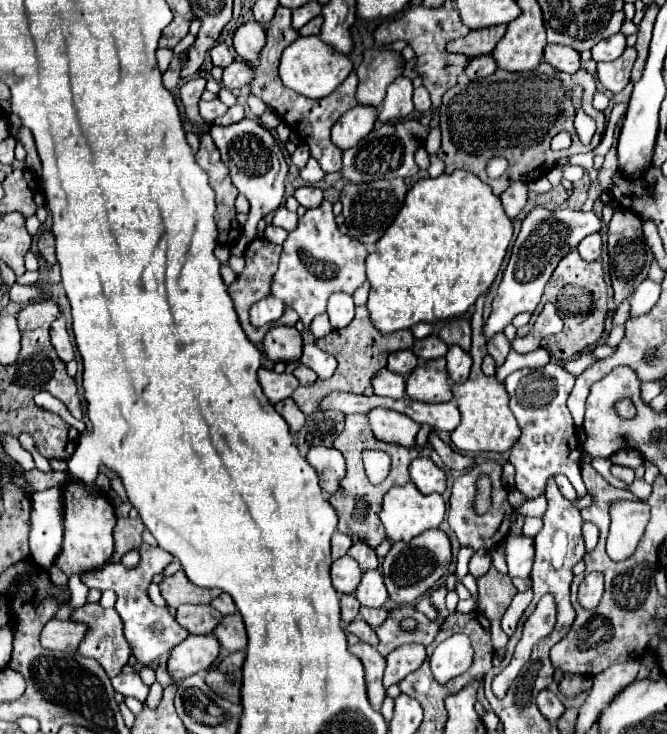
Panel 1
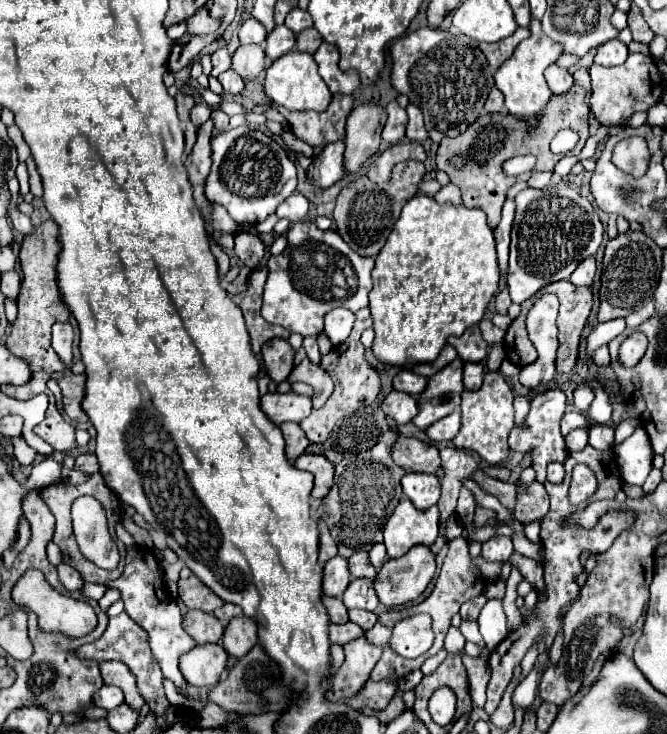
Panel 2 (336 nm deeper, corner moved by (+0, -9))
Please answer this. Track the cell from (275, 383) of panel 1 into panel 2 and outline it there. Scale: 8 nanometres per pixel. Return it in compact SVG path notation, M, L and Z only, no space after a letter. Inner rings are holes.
M268 392L262 396L260 406L264 414L274 422L302 422L310 410L312 410L312 400L308 396L300 396L294 392L280 394L280 392Z

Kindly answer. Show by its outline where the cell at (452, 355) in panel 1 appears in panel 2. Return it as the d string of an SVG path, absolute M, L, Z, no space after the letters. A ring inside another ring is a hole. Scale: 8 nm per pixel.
M466 362L464 364L464 388L466 390L478 390L482 384L484 376L484 366L476 362Z

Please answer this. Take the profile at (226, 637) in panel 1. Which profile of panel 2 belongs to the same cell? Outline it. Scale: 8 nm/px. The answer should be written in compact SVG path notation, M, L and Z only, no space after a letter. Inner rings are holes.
M236 616L228 622L222 638L222 646L230 656L244 656L254 644L258 642L256 636L256 622L246 616Z

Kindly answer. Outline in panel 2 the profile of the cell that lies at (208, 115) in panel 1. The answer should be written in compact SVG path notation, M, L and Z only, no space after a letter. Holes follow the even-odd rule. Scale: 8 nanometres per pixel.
M196 104L196 106L192 108L192 122L194 122L196 126L202 126L202 124L210 118L210 112L212 112L210 106L206 106L206 104Z

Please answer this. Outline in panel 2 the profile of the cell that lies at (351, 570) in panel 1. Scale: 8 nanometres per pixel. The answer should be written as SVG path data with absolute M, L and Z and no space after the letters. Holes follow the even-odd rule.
M334 556L326 566L324 566L324 582L322 590L326 596L342 596L344 590L350 584L350 572L348 572L348 562L342 556Z

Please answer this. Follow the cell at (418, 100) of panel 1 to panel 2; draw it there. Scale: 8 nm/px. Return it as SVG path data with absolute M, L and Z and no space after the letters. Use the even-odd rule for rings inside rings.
M408 104L406 112L408 112L408 126L406 126L406 136L408 136L408 140L414 140L414 142L426 140L426 138L428 138L428 132L426 132L426 128L424 128L424 120L422 120L420 108L416 108L414 104Z

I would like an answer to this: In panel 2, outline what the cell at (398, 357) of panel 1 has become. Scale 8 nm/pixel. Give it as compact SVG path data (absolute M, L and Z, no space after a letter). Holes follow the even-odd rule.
M402 368L396 376L394 376L394 380L392 380L392 384L394 384L394 388L396 390L400 390L400 392L410 392L412 396L418 396L424 388L426 388L426 378L424 376L418 376L416 372L412 372L410 368Z

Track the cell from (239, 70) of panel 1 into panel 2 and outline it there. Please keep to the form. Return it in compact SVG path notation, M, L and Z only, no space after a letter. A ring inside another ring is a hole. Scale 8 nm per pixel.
M232 68L226 70L226 72L222 72L222 74L218 76L218 80L220 80L220 84L222 84L222 88L224 88L226 94L238 96L238 94L244 90L244 80L242 80Z

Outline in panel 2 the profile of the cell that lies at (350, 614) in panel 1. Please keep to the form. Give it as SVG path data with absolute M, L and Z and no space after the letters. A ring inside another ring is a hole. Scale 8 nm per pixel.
M324 596L322 598L326 610L328 610L328 616L334 624L344 624L348 622L348 608L342 604L340 598L330 598L330 596Z

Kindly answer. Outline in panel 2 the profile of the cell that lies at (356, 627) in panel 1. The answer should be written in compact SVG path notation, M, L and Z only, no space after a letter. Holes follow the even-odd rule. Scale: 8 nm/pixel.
M346 622L346 624L330 624L330 642L332 644L340 644L344 646L350 640L356 640L364 636L364 630L358 628L358 624L354 622Z

